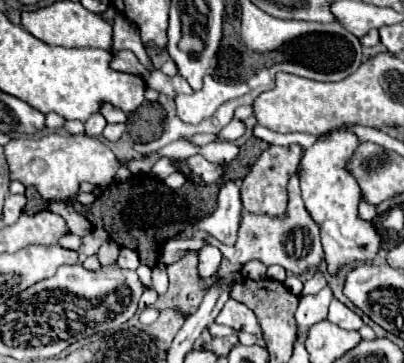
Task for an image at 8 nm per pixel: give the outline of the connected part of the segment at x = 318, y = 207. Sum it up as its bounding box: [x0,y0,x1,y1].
[300,132,382,276]

